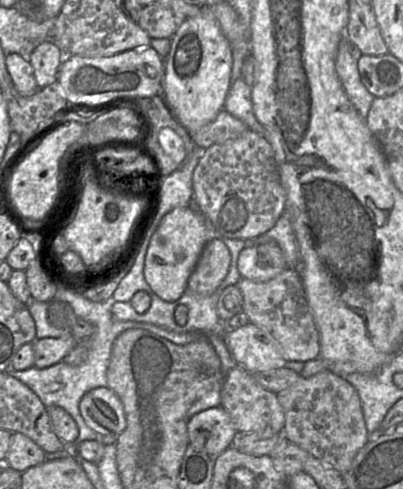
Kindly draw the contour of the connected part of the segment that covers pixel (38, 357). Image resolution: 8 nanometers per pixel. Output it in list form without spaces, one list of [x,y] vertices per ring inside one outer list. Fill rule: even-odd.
[[[72,335],[36,339],[33,343],[34,367],[44,369],[61,362],[74,349],[76,344],[77,340]]]

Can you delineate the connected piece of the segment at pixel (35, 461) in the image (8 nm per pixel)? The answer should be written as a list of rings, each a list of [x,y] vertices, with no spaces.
[[[12,433],[5,466],[23,473],[31,467],[42,464],[45,460],[45,451],[33,440],[22,433]]]

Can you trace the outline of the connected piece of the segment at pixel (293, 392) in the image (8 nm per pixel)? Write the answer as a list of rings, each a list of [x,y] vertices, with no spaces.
[[[329,369],[308,378],[300,375],[291,386],[276,395],[285,416],[283,438],[298,445],[340,473],[344,473],[350,468],[356,454],[371,438],[365,426],[361,399],[355,387]]]

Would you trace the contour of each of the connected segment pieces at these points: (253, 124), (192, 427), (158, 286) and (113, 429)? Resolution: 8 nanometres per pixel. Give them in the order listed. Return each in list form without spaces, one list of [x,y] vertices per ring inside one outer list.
[[[238,78],[230,87],[224,109],[244,122],[248,128],[264,136],[264,127],[257,120],[252,105],[251,86]]]
[[[220,405],[201,411],[187,422],[189,444],[216,457],[233,445],[237,437],[229,413]]]
[[[177,207],[161,219],[147,248],[144,278],[152,291],[167,302],[177,301],[188,287],[188,279],[207,244],[207,230],[191,207]]]
[[[109,387],[88,391],[80,400],[79,410],[88,427],[99,434],[118,436],[126,428],[123,403]]]

